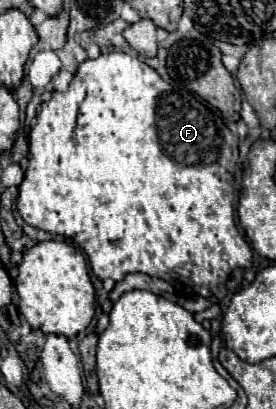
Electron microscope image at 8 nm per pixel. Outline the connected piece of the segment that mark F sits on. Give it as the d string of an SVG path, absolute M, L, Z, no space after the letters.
M121 51L113 53L103 53L97 59L87 59L79 65L75 79L63 93L51 95L49 101L41 105L41 111L37 113L37 125L29 133L29 167L25 171L25 179L19 185L19 197L17 197L17 209L27 225L33 225L37 229L43 229L47 233L63 235L77 243L89 257L91 271L103 281L103 279L113 279L121 281L129 273L145 273L151 277L159 277L181 291L190 291L190 297L198 295L200 297L211 297L211 293L223 285L229 277L229 273L235 267L251 267L253 263L253 253L239 229L235 227L235 217L233 217L233 171L235 171L235 161L233 161L233 151L231 145L235 143L235 135L221 125L217 131L217 115L199 101L197 95L191 91L183 89L183 95L173 89L167 81L159 77L155 69L151 69L147 63L139 61L137 57L131 57Z

